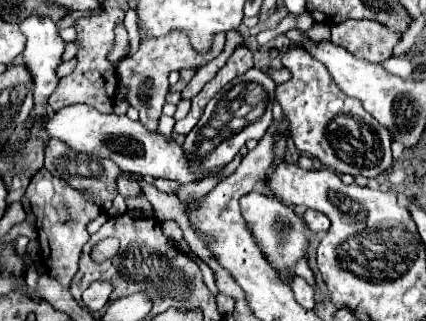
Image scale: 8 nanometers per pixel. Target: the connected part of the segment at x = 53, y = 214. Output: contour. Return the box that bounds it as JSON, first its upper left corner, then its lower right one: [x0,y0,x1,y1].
[24,168,102,288]

